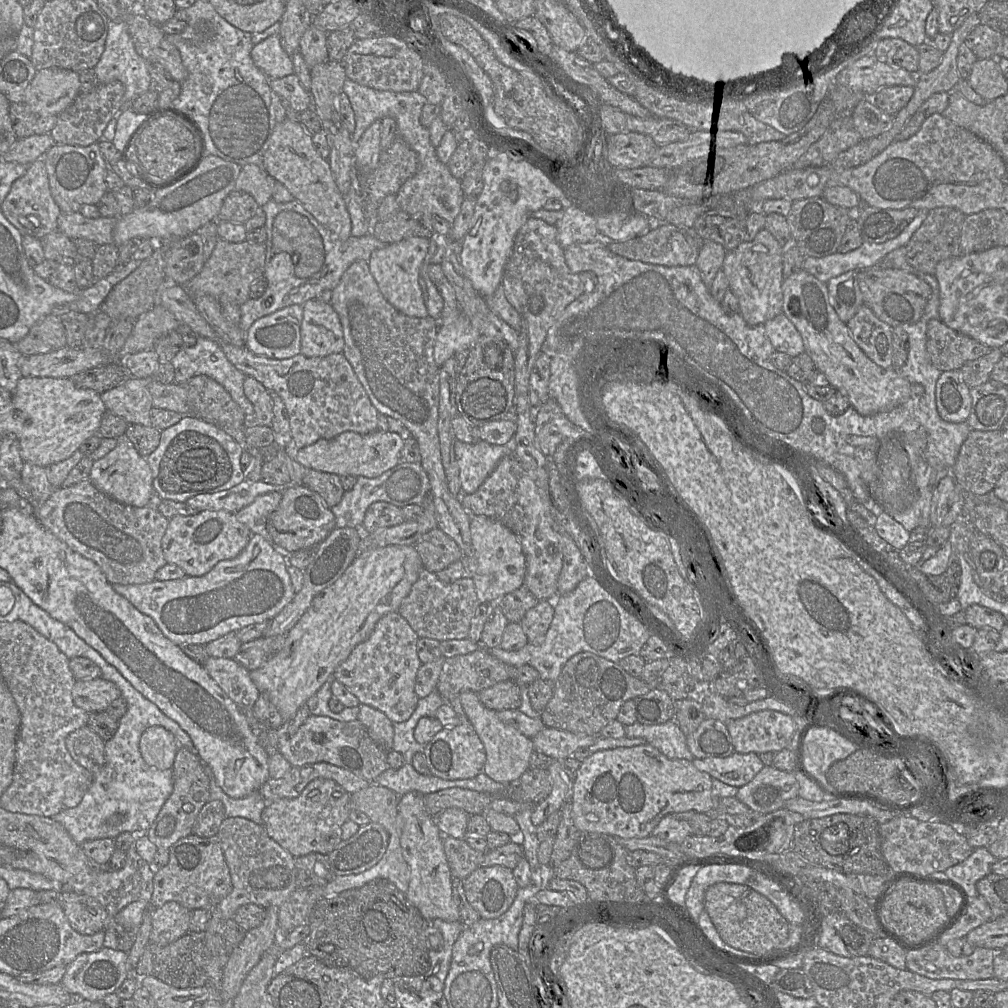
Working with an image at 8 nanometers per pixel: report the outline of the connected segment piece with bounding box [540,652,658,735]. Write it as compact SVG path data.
M581 652L571 657L554 683L554 692L540 719L546 727L576 734L598 735L616 719L622 705L644 695L658 685L650 685L641 678L627 673L619 663L591 652Z

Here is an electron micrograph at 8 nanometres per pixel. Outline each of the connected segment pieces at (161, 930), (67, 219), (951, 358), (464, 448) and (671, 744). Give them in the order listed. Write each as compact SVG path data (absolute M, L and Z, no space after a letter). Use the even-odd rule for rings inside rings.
M167 902L153 910L150 943L171 944L190 931L190 910L177 902Z
M62 212L58 217L58 230L71 239L84 238L97 245L113 243L116 217L87 218L80 212Z
M940 319L927 323L926 348L932 364L941 372L960 370L968 361L978 359L992 349L948 327Z
M514 437L506 445L490 444L484 440L477 443L456 440L454 451L459 465L462 493L472 494L503 457L514 456Z
M675 719L656 724L644 725L636 721L634 724L625 726L627 738L644 738L646 742L669 759L694 759L690 752L686 735L683 733Z

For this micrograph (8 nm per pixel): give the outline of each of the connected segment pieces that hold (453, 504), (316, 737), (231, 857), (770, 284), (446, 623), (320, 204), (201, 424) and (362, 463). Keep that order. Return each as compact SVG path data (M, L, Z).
M363 260L354 262L344 272L339 284L332 290L331 305L343 327L343 354L370 401L380 414L399 420L418 443L421 465L430 483L437 528L459 546L464 556L472 556L471 514L462 506L460 497L450 492L440 452L440 367L434 360L438 321L430 316L410 317L399 312L385 299L368 263Z
M310 715L298 731L289 739L281 741L277 750L291 765L325 762L348 770L373 784L377 777L389 767L386 750L374 741L364 725L357 719L341 722L327 716Z
M225 817L217 837L232 881L231 892L218 904L218 911L223 919L232 919L237 909L245 904L255 904L264 909L270 906L280 907L297 889L295 858L267 835L263 825L241 817Z
M766 228L761 229L752 241L743 241L735 249L726 251L723 271L729 289L737 297L740 314L747 324L764 324L782 313L782 246Z
M423 568L397 612L408 622L419 638L441 642L467 638L479 604L472 579L461 578L452 583L444 583L435 573Z
M286 118L277 123L263 156L263 168L276 181L282 183L293 198L327 230L340 240L351 237L351 219L344 196L335 183L329 162L316 150L312 135L298 121Z
M183 415L178 423L160 432L158 447L146 457L153 489L162 500L186 502L188 492L195 492L197 496L233 488L245 480L240 462L243 451L243 447L217 425Z
M348 431L333 439L320 439L299 449L296 453L296 460L307 469L338 476L377 478L400 463L400 452L403 446L404 439L395 432L375 431L369 434L359 434Z

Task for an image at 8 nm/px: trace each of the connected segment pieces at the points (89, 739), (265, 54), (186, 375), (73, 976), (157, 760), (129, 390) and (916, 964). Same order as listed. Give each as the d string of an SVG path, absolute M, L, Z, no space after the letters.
M81 727L66 737L66 747L72 758L95 774L105 763L105 741L89 727Z
M280 35L269 36L254 45L251 58L269 80L283 78L294 73L292 58L285 52Z
M198 337L197 343L192 347L183 347L171 360L174 367L174 383L182 384L188 379L205 375L212 378L230 394L232 399L239 405L244 414L249 419L249 422L253 421L254 407L246 397L243 389L244 380L247 377L240 370L238 370L226 357L222 348L214 341L205 338Z
M103 947L97 952L83 953L76 957L67 967L60 984L78 999L88 1001L102 1001L109 994L113 994L118 987L130 976L128 953Z
M151 726L141 735L139 750L147 765L158 770L167 770L173 767L178 742L164 727Z
M130 376L117 387L101 393L106 411L123 418L129 425L151 427L150 411L153 405L147 380Z
M939 943L906 953L906 968L930 979L984 980L994 977L996 951L977 947L968 956L955 957Z

